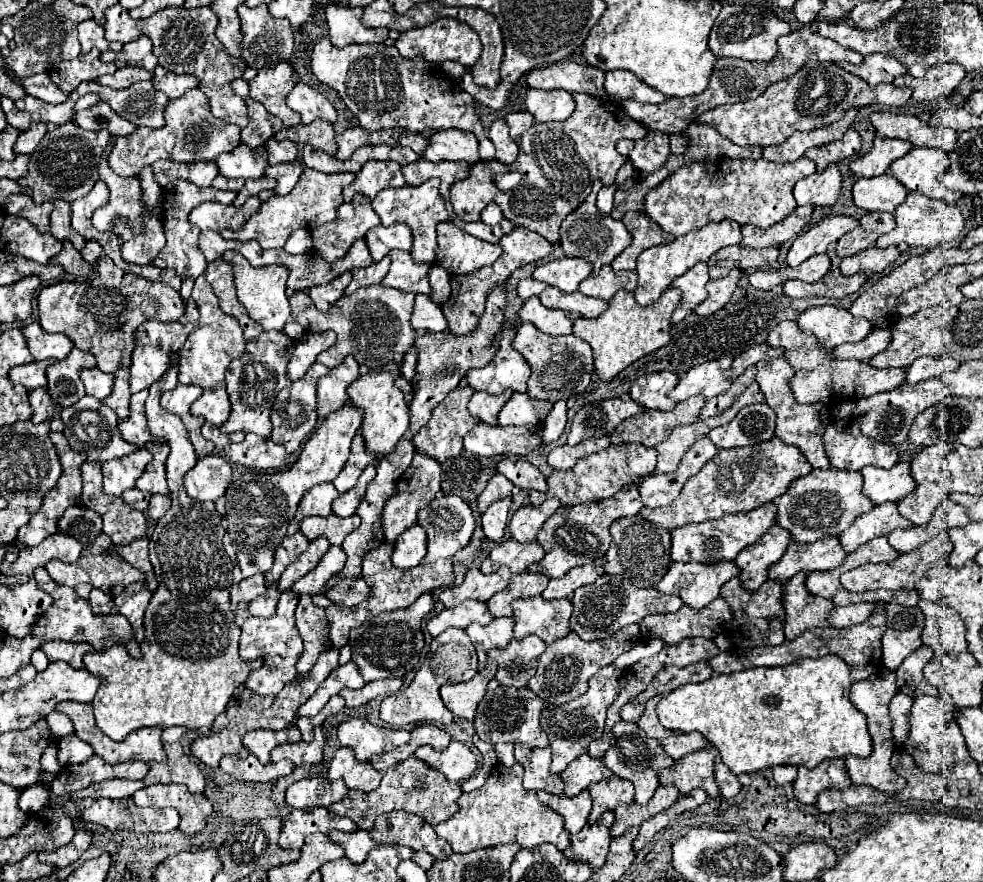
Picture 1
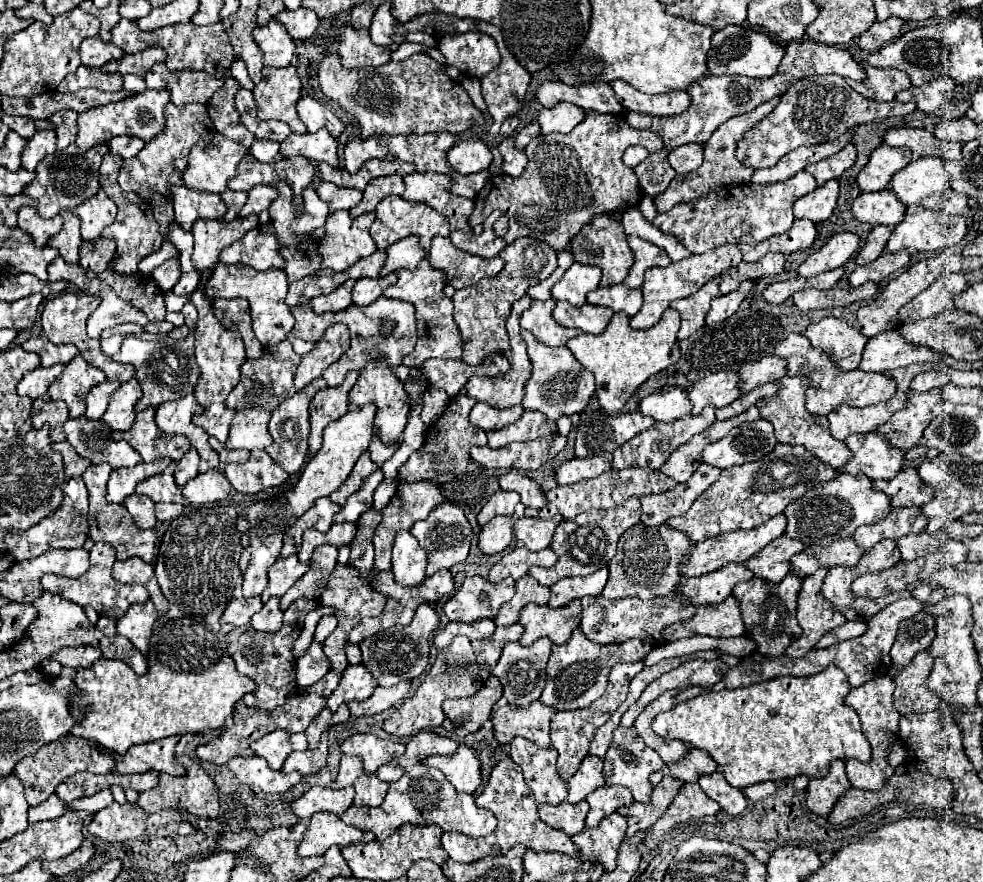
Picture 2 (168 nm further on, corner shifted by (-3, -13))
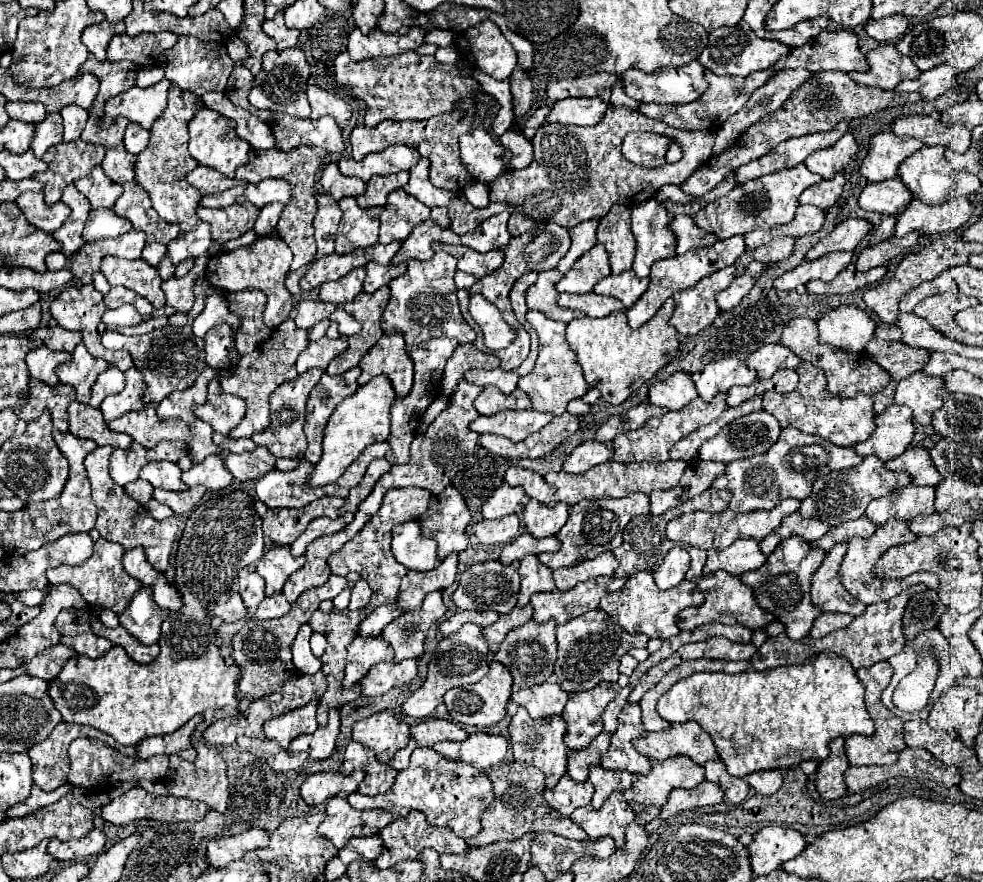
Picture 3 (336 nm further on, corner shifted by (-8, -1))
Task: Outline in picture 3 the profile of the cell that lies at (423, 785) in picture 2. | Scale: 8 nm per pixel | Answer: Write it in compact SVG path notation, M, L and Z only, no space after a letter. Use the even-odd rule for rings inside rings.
M420 747L412 753L410 767L400 771L388 793L366 797L362 793L348 795L348 803L358 811L386 809L394 817L406 817L410 811L422 811L432 825L444 825L456 831L458 837L468 839L480 833L482 815L494 803L492 783L484 771L466 767L452 759L442 759L432 747Z

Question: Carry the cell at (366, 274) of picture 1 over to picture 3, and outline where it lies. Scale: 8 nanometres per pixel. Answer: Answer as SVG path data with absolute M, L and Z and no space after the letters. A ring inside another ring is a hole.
M368 263L366 265L366 279L364 279L364 291L374 293L382 285L388 285L394 277L402 275L406 271L406 263L400 265L378 265L378 263Z

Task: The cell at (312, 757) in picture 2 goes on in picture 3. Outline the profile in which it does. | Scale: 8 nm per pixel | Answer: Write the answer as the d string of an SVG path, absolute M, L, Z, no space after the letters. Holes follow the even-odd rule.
M332 709L326 727L318 727L318 729L316 729L314 733L310 733L310 735L300 735L300 737L296 737L296 739L290 743L288 751L290 751L290 753L306 751L312 759L326 759L326 757L330 757L332 751L334 751L336 737L338 737L338 729L340 729L338 709Z

